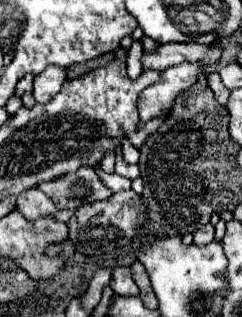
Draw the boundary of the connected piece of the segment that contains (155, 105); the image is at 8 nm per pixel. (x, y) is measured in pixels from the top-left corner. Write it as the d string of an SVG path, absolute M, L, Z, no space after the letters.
M213 43L215 49L211 49L211 53L207 53L203 63L181 63L175 67L169 67L163 71L163 79L151 87L147 87L139 99L139 115L141 115L141 123L149 121L151 117L157 115L165 115L171 111L175 97L189 89L193 85L193 81L197 81L197 73L205 63L217 63L221 57L219 45Z

